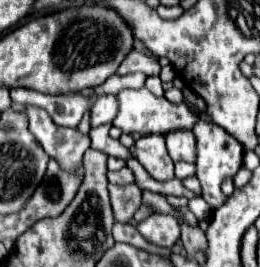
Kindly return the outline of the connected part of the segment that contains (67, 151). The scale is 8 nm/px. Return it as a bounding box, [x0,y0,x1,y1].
[26,106,90,172]

